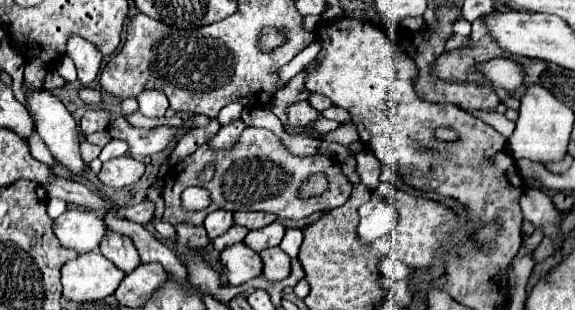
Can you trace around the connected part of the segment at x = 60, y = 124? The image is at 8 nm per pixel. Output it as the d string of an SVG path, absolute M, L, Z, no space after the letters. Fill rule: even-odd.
M42 91L26 93L28 105L38 121L38 133L52 151L54 159L66 165L74 175L88 171L88 165L80 159L78 127L72 115L66 111L60 99Z

